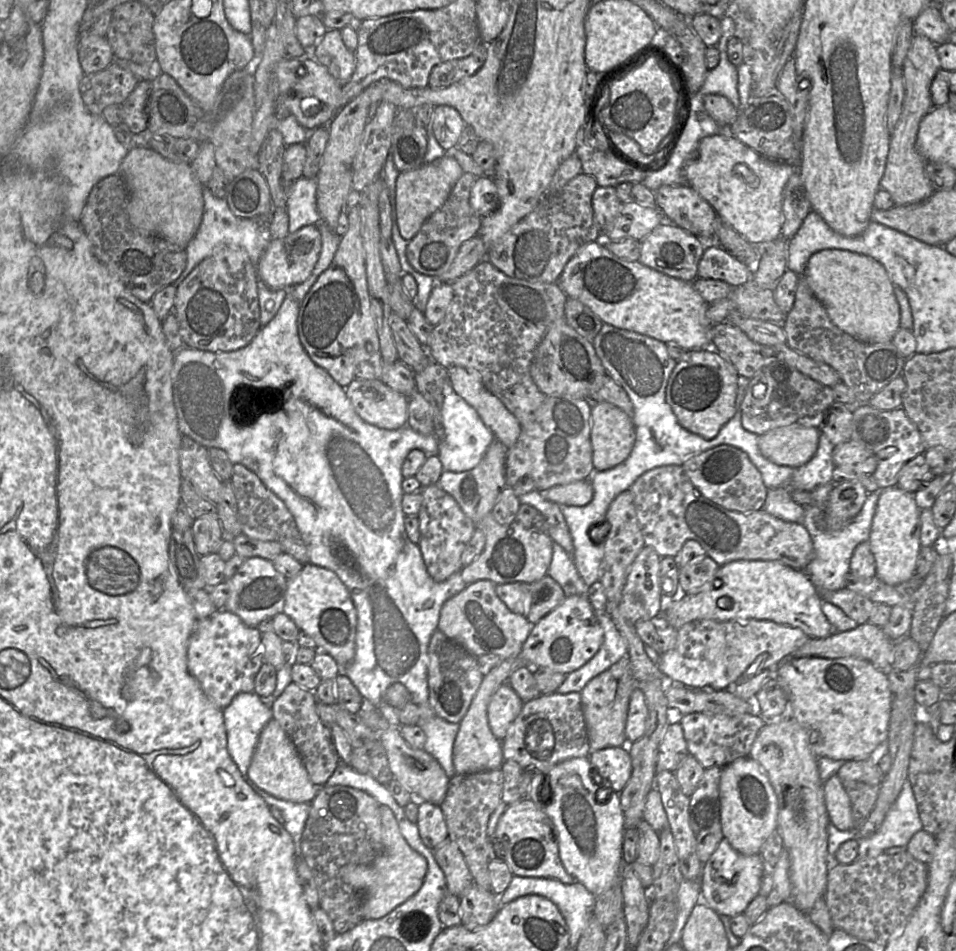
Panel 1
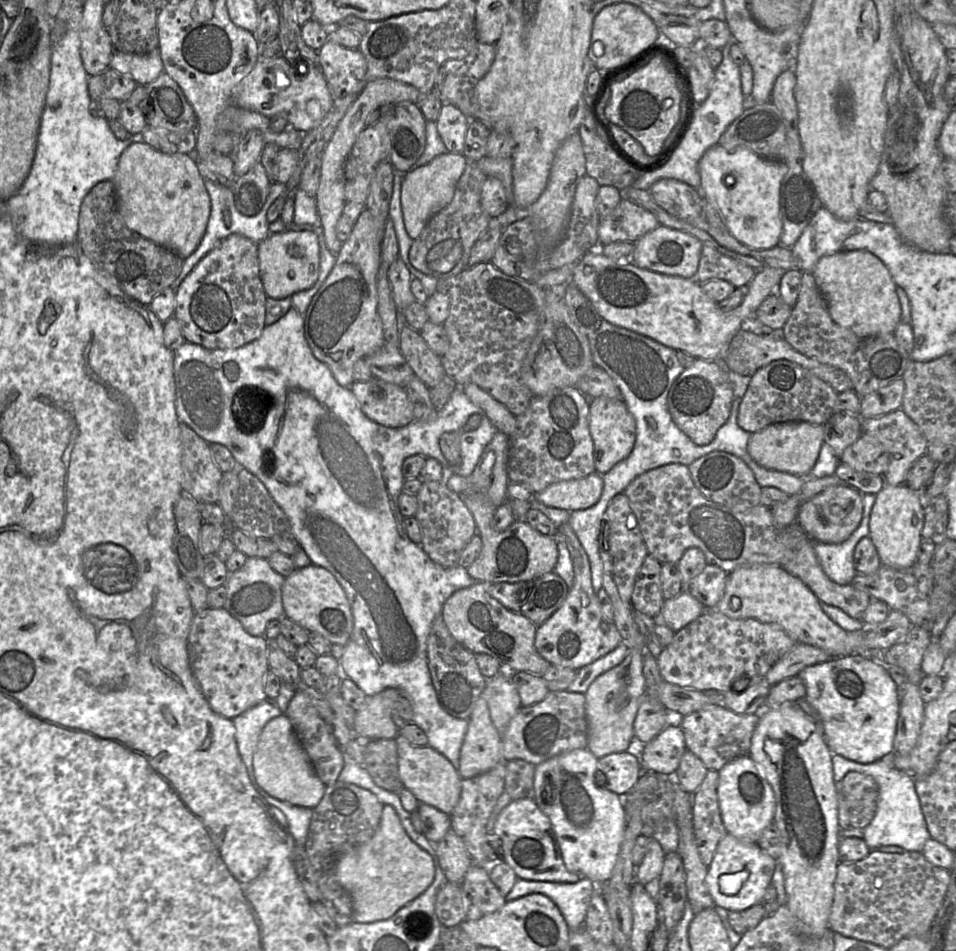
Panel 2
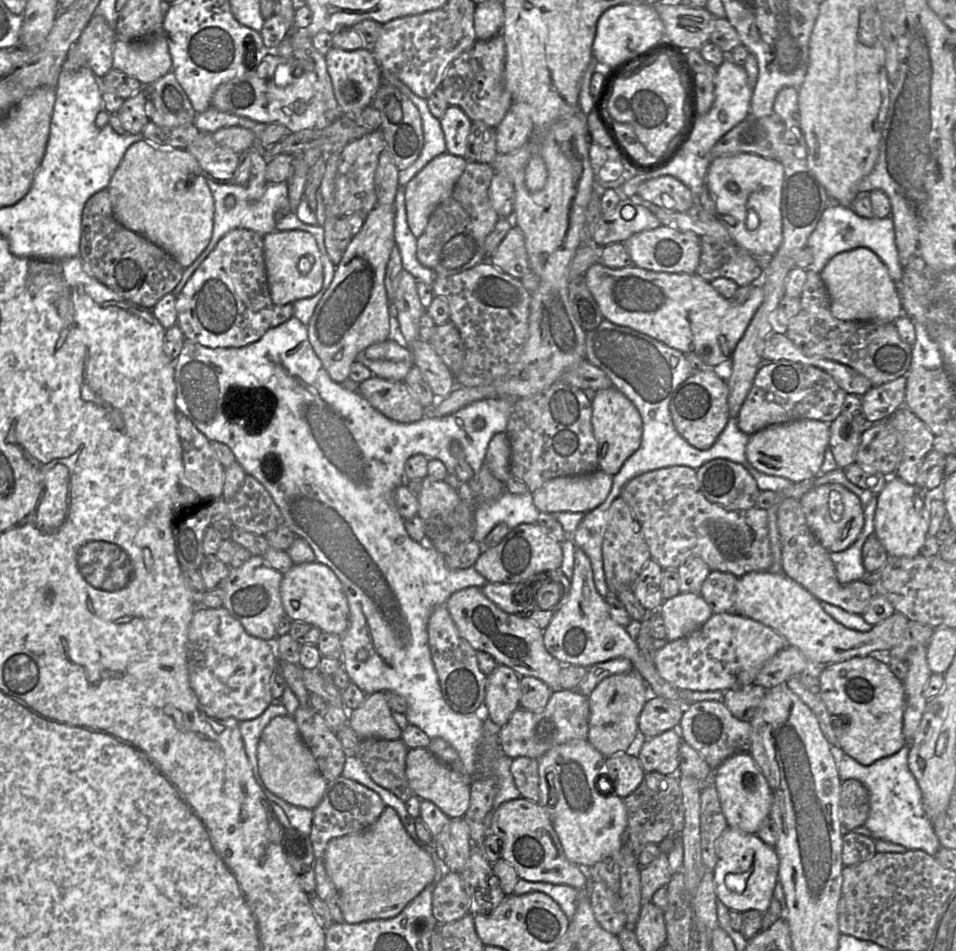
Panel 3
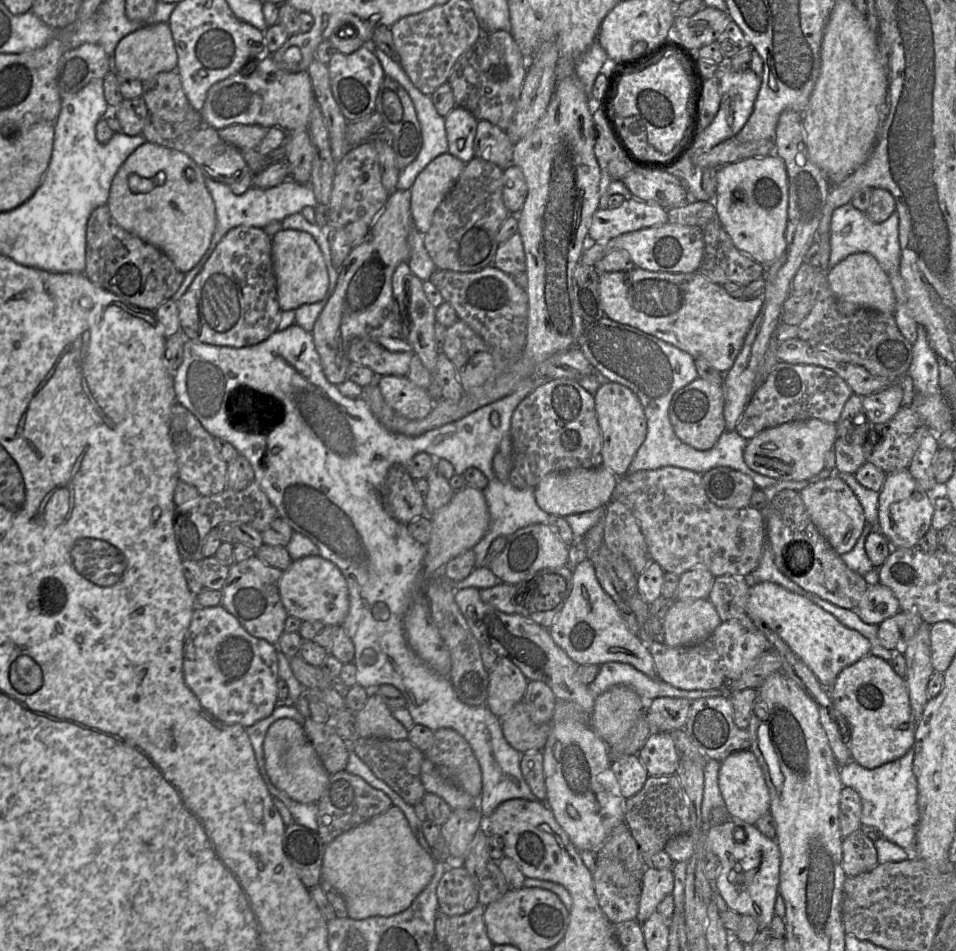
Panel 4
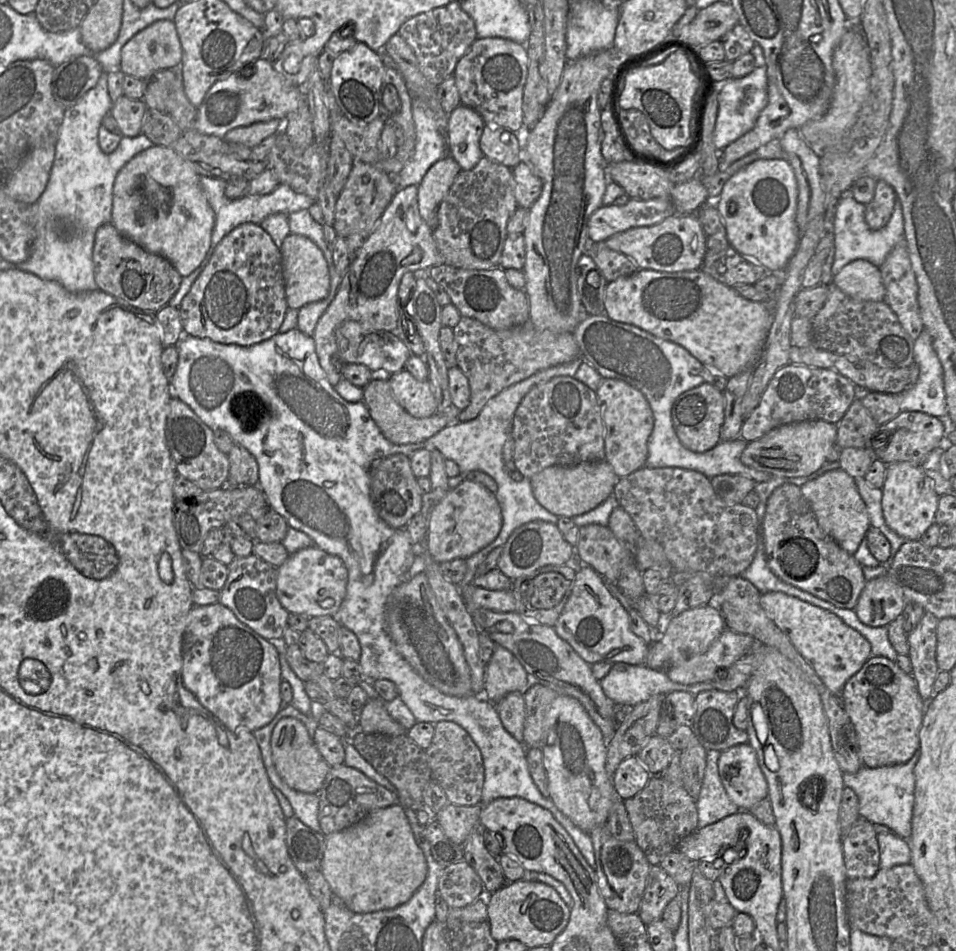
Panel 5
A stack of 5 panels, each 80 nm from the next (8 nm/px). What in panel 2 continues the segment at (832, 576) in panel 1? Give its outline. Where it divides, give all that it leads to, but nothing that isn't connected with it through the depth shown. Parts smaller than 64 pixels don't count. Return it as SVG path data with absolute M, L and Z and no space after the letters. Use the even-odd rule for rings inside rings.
M864 494L862 520L846 541L839 544L827 544L810 539L824 573L839 585L851 584L858 574L853 562L854 550L862 538L869 537L870 516L875 501L875 494Z

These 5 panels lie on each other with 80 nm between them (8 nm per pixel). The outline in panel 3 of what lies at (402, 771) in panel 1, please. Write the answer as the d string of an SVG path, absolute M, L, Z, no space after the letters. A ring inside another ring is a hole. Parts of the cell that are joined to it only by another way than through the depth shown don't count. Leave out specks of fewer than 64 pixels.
M412 748L406 756L406 776L414 795L434 803L449 818L463 817L470 804L473 776L461 774L436 758L427 748Z

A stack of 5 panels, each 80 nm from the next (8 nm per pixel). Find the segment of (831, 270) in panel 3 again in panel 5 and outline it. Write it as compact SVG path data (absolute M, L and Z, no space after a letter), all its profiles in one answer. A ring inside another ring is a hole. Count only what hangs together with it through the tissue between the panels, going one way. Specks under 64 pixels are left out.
M864 259L854 260L833 276L832 284L845 294L864 301L884 301L880 269Z

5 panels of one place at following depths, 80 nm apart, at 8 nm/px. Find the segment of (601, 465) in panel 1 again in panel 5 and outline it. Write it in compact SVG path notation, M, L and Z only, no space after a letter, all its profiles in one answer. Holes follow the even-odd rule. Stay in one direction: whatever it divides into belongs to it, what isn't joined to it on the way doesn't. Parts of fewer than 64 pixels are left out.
M603 378L596 394L602 407L604 460L623 478L645 466L648 440L654 426L653 412L643 393L622 380Z

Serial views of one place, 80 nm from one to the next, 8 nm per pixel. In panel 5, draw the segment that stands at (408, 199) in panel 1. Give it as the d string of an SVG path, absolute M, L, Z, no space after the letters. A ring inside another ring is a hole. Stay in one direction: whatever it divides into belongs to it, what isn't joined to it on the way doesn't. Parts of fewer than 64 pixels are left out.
M449 154L429 168L418 185L419 213L426 222L436 215L437 208L460 171L460 165Z

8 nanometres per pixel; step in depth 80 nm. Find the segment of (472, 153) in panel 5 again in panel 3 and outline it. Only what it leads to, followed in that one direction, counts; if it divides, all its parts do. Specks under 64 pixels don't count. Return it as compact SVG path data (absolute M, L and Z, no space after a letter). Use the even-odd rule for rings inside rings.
M449 105L440 119L447 152L464 157L467 139L471 131L472 120L457 106Z

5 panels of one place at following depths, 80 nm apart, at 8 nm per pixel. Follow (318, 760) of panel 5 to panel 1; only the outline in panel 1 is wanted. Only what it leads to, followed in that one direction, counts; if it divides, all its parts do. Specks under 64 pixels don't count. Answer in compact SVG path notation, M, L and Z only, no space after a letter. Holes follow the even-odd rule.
M273 718L260 733L248 775L266 793L278 799L296 803L311 803L319 789L311 782L301 756L292 740Z

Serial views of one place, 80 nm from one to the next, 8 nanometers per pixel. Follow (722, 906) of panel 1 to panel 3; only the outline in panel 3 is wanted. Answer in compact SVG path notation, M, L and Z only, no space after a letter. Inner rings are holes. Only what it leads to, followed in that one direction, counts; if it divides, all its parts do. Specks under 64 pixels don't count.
M727 827L716 841L717 862L712 872L717 898L730 910L743 913L769 910L778 880L779 859L775 847L765 844L756 834Z

